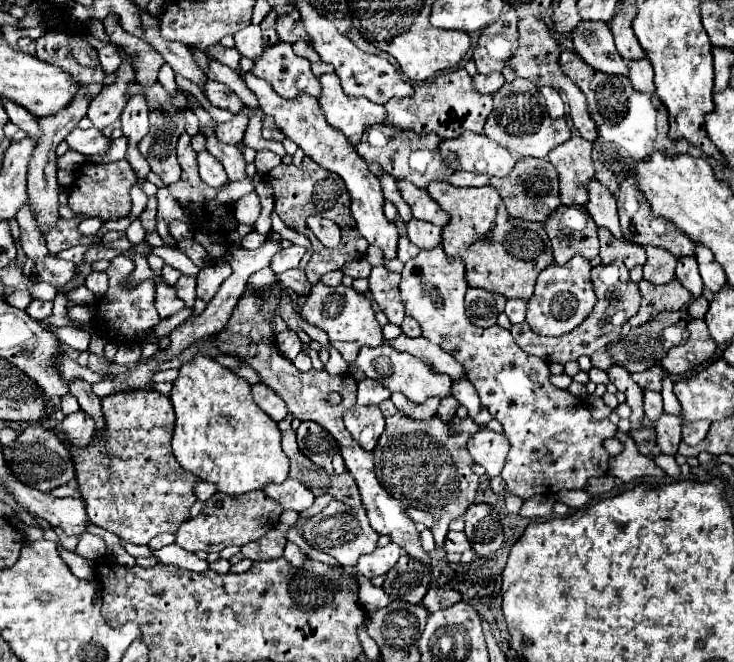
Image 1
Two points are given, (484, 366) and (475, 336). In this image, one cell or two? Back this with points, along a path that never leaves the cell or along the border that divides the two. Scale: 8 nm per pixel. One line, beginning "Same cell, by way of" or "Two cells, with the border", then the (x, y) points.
Same cell, by way of (482, 351)

